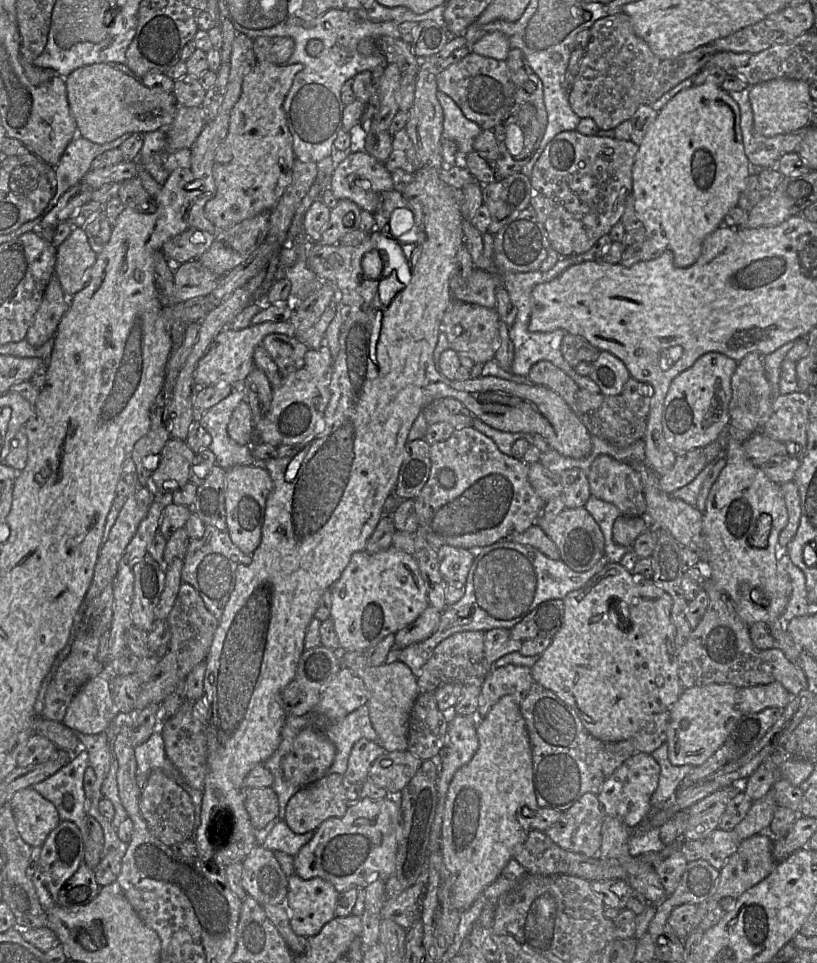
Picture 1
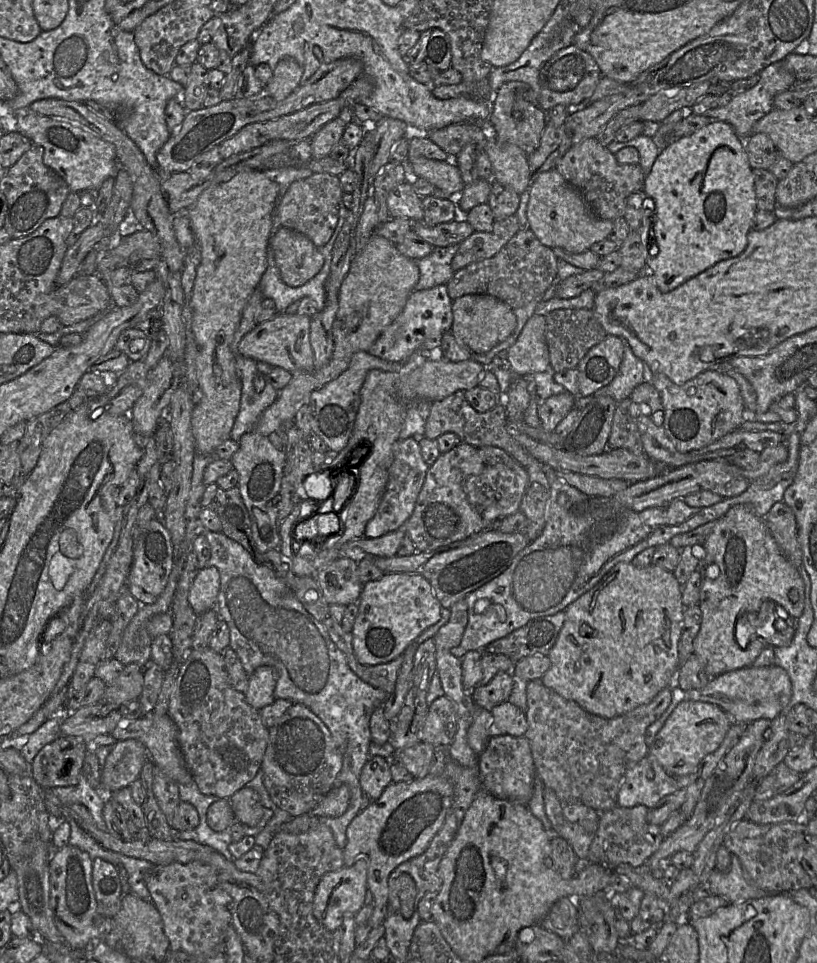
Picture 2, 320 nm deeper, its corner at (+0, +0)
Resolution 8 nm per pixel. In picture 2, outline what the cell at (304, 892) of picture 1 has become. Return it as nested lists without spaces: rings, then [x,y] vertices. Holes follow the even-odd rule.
[[[365,860],[355,863],[352,867],[328,872],[320,879],[313,899],[313,914],[315,918],[330,932],[337,930],[344,918],[355,916],[364,906],[367,892],[367,863]]]

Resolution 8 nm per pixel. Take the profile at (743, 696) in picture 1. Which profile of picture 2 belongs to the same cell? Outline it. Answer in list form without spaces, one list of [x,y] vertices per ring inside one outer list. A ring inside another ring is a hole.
[[[776,665],[749,666],[713,677],[701,689],[686,692],[689,700],[712,703],[724,710],[733,722],[749,724],[758,719],[773,720],[788,709],[792,697],[792,684],[787,671]]]

